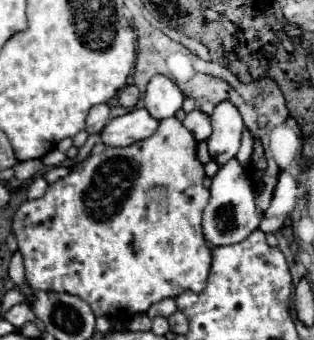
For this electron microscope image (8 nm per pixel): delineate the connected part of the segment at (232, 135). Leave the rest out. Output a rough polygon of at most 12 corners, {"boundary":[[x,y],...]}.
{"boundary":[[231,102],[211,116],[209,154],[223,166],[235,158],[245,126]]}

